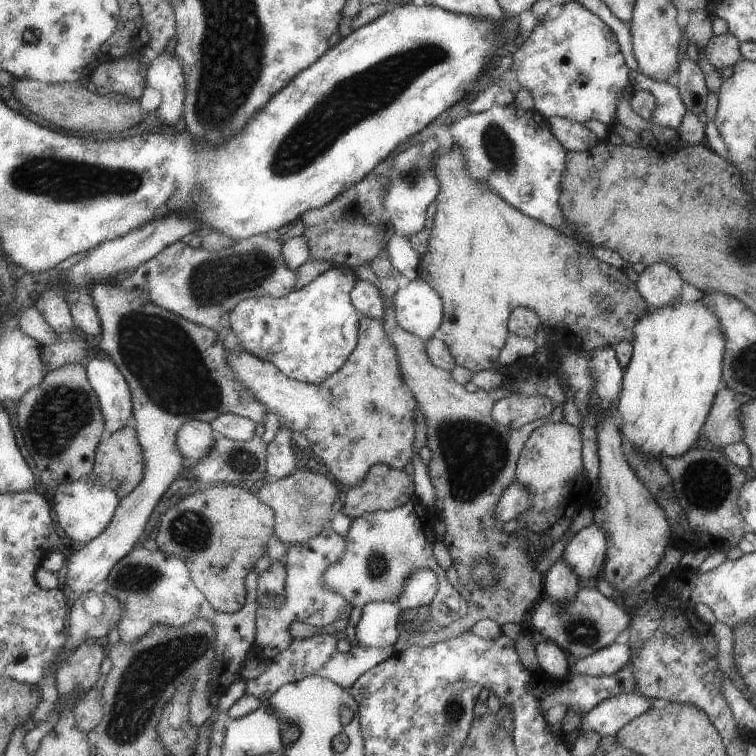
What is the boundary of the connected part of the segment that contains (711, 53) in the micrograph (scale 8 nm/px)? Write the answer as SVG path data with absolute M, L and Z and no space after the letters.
M728 32L713 35L704 46L705 58L722 73L732 68L739 61L739 50L737 40Z

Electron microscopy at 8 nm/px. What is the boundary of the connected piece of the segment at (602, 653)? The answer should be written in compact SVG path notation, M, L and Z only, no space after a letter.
M613 642L591 655L579 657L569 669L573 674L589 674L592 677L615 675L628 664L630 650L625 644Z

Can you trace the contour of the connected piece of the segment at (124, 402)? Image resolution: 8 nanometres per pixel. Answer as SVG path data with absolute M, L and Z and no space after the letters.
M93 358L86 367L90 383L100 396L105 417L104 436L107 438L116 430L130 424L132 418L130 392L123 375L109 358Z

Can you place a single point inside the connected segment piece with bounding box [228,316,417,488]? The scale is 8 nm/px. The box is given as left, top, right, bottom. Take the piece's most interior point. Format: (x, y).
(362, 414)

